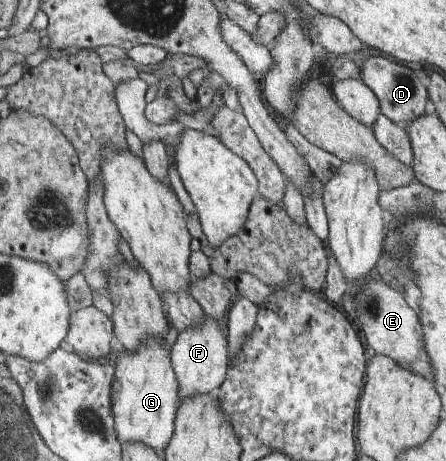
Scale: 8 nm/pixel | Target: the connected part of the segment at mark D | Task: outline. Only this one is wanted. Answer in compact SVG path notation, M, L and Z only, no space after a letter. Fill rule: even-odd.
M370 55L363 59L359 67L359 80L372 90L379 101L380 113L392 123L406 125L415 117L424 115L428 97L422 83L416 79L414 71L410 71L410 68L402 67L400 63L392 63L390 59L380 55Z

